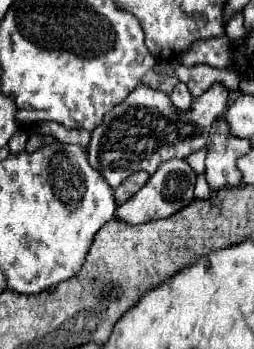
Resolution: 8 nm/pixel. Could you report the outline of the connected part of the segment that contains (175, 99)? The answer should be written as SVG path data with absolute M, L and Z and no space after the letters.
M178 82L178 84L174 86L174 92L170 94L170 100L172 100L172 104L174 104L176 108L180 108L180 110L188 110L194 98L192 98L188 86L186 86L184 82Z

